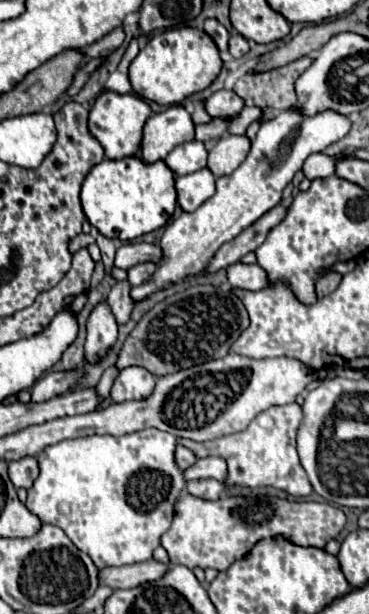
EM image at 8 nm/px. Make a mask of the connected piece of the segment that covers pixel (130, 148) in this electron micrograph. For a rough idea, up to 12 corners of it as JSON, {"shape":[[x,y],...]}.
{"shape":[[104,92],[90,132],[106,158],[140,152],[146,100]]}

